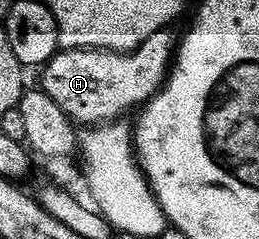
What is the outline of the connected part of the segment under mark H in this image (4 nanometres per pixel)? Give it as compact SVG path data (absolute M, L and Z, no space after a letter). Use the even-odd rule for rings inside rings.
M166 28L151 32L151 36L143 40L143 44L139 44L134 50L128 52L100 50L90 46L70 50L58 49L40 71L42 74L39 89L47 96L51 96L51 100L55 100L55 104L59 104L59 108L63 108L65 115L74 123L82 122L82 127L92 128L98 124L112 123L125 116L121 114L127 113L131 106L148 102L165 85L174 64L175 51L179 43L178 35L173 35L171 31L172 29Z

